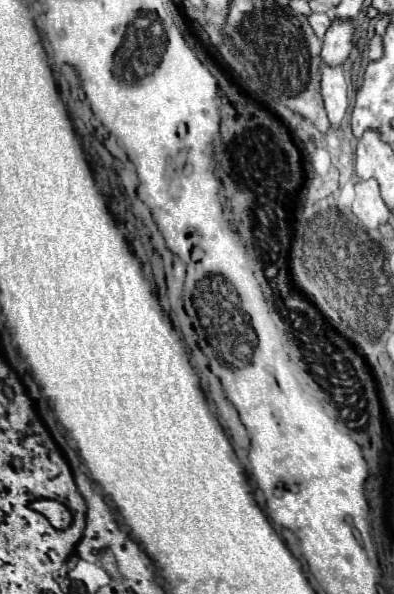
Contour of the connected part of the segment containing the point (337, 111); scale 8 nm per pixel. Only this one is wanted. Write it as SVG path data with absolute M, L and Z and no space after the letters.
M323 67L321 77L321 95L331 127L339 127L347 111L347 81L341 67Z

